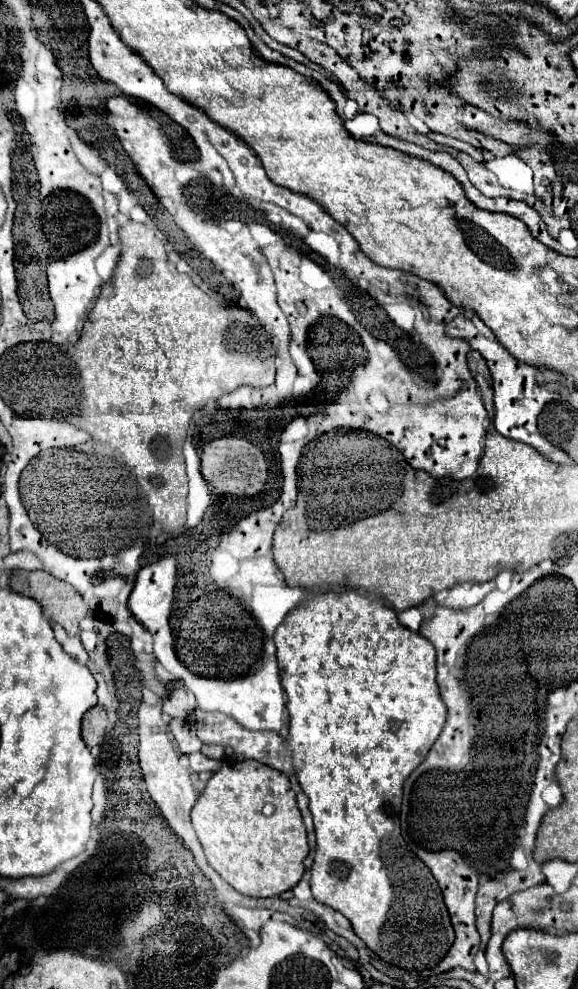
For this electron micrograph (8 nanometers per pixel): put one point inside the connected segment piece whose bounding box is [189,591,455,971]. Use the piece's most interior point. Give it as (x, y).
(364, 708)

